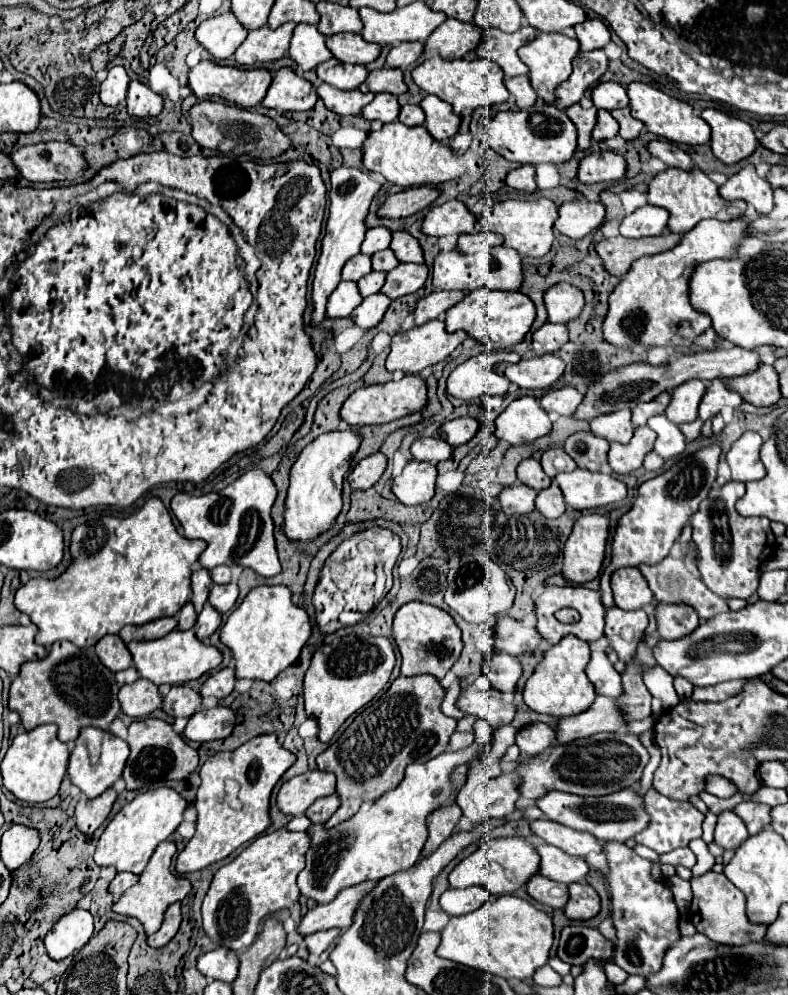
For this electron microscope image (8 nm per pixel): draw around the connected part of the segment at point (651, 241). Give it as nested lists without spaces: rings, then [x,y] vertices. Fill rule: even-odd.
[[[662,234],[662,236],[654,236],[654,238],[624,238],[624,236],[616,236],[616,238],[602,238],[600,242],[596,242],[596,252],[602,260],[602,266],[606,272],[610,272],[612,276],[624,276],[628,272],[628,268],[632,266],[634,260],[642,258],[642,256],[654,256],[660,252],[666,252],[670,248],[674,248],[680,242],[678,234]]]

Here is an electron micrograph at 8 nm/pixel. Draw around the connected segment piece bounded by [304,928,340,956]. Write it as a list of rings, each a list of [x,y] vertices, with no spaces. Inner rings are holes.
[[[330,928],[330,930],[324,930],[324,932],[316,932],[316,934],[312,934],[312,936],[306,936],[304,942],[306,942],[306,946],[308,946],[308,952],[314,954],[314,956],[320,956],[320,954],[336,940],[338,934],[340,934],[340,930]]]

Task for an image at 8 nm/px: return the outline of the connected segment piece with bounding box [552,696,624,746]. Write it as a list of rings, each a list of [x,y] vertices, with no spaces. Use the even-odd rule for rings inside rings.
[[[596,696],[588,712],[556,722],[556,728],[554,728],[556,740],[552,746],[570,744],[578,738],[588,738],[598,732],[616,732],[622,726],[624,726],[624,716],[618,712],[616,700],[608,696]]]

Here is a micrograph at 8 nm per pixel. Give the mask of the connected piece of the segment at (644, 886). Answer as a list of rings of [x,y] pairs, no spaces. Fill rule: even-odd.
[[[606,842],[604,854],[608,860],[606,884],[612,900],[610,918],[616,928],[616,944],[612,962],[628,974],[648,976],[662,968],[662,958],[668,944],[680,938],[678,908],[666,880],[652,878],[652,862],[640,858],[632,848],[620,842]]]

